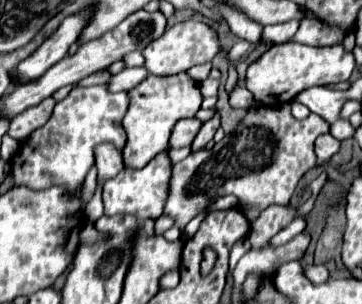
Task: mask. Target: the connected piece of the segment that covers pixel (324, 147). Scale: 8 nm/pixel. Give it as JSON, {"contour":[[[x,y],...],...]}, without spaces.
{"contour":[[[321,134],[315,140],[315,156],[317,156],[317,164],[315,166],[321,166],[327,160],[331,160],[339,152],[339,146],[341,146],[341,142],[335,140],[331,134]]]}

